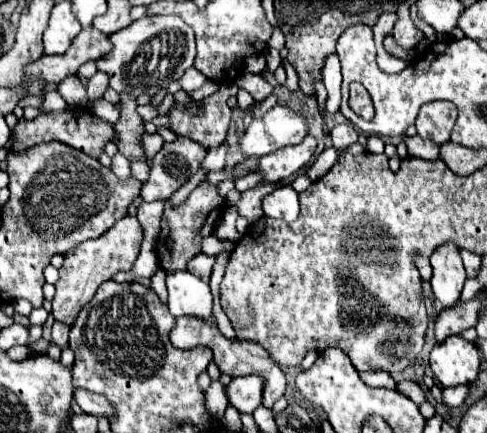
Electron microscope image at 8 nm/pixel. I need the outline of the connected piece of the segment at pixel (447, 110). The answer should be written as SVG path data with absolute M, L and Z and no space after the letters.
M451 101L425 103L417 115L417 133L439 145L449 141L451 129L457 121L457 107Z

